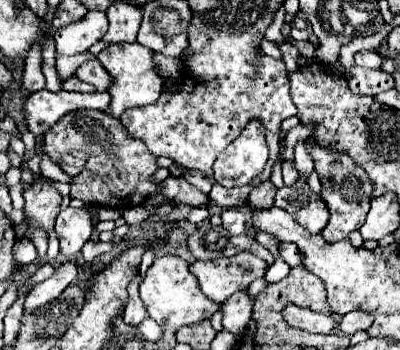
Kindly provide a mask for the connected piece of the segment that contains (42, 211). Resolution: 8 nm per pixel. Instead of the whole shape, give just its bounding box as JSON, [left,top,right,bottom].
[22,177,62,237]

